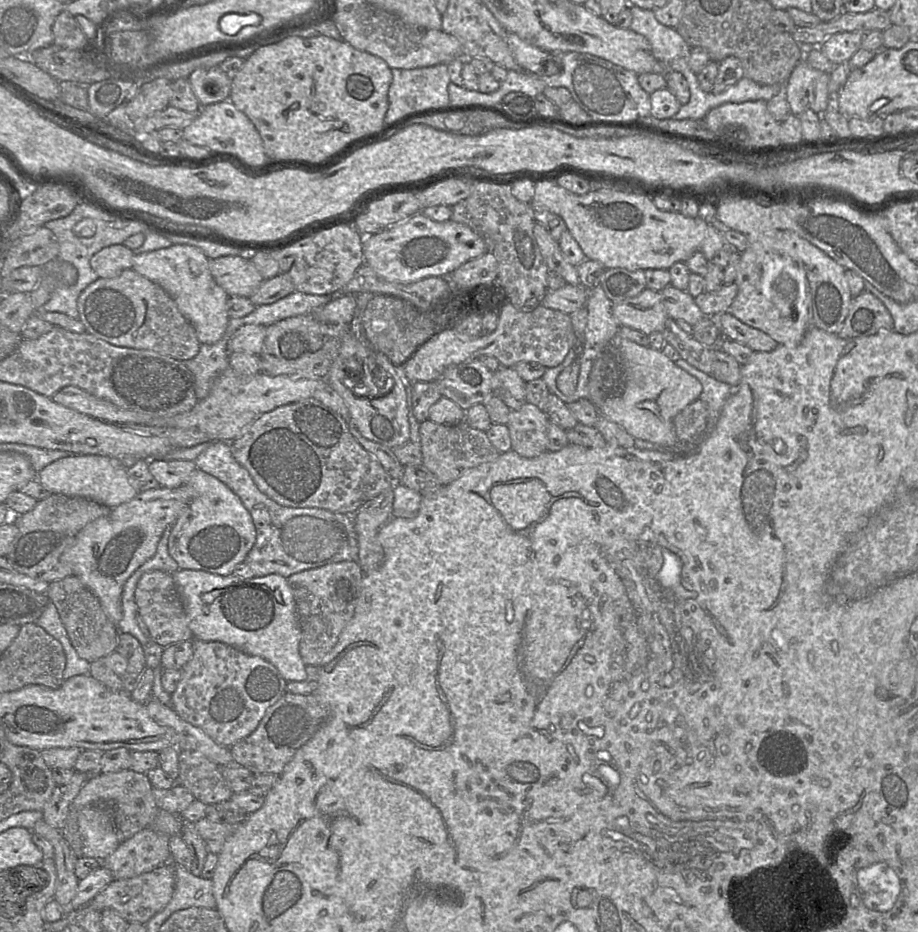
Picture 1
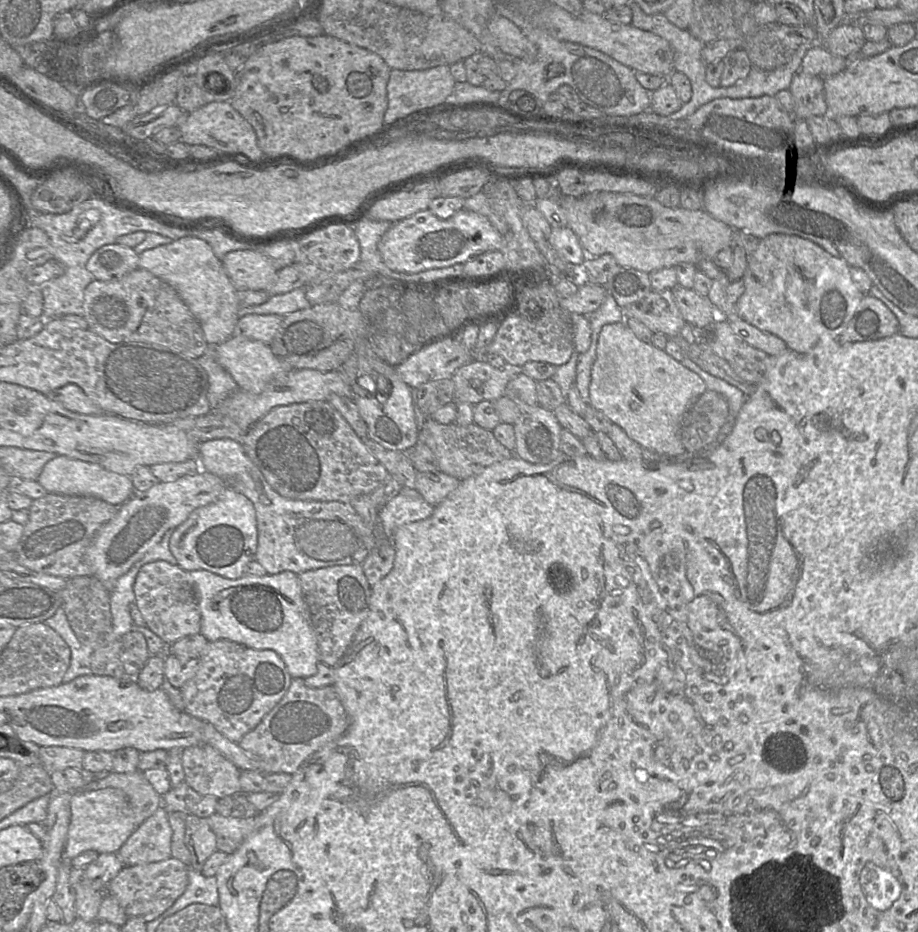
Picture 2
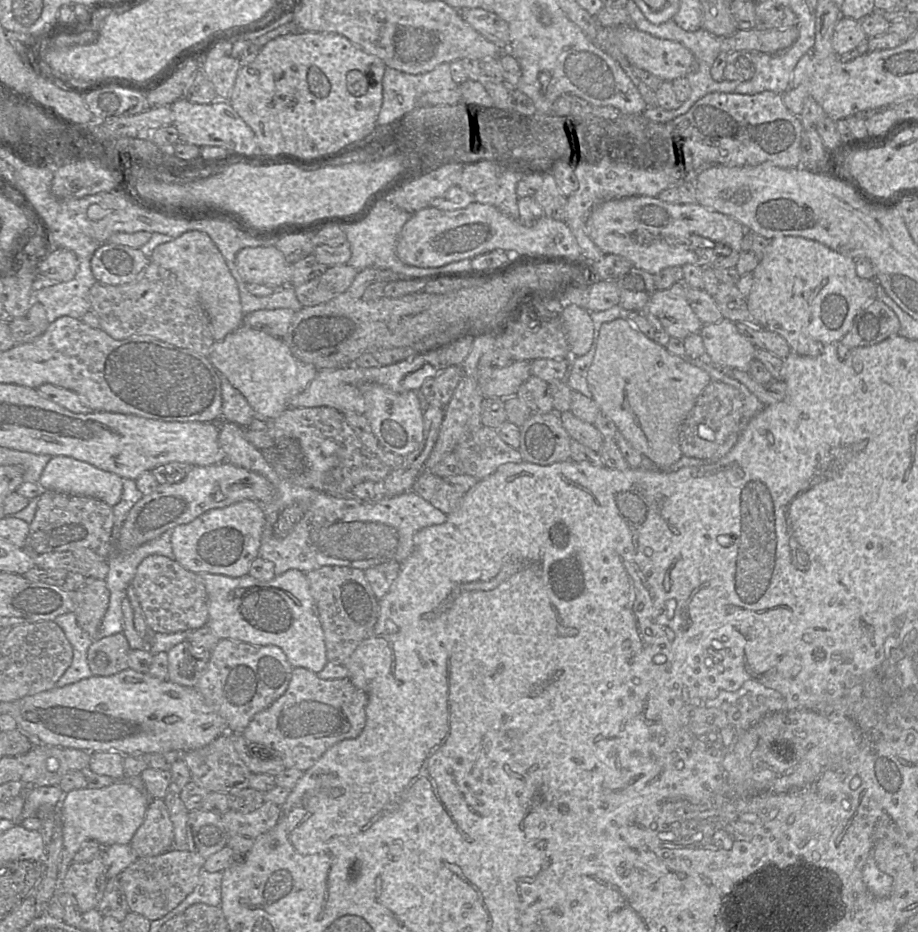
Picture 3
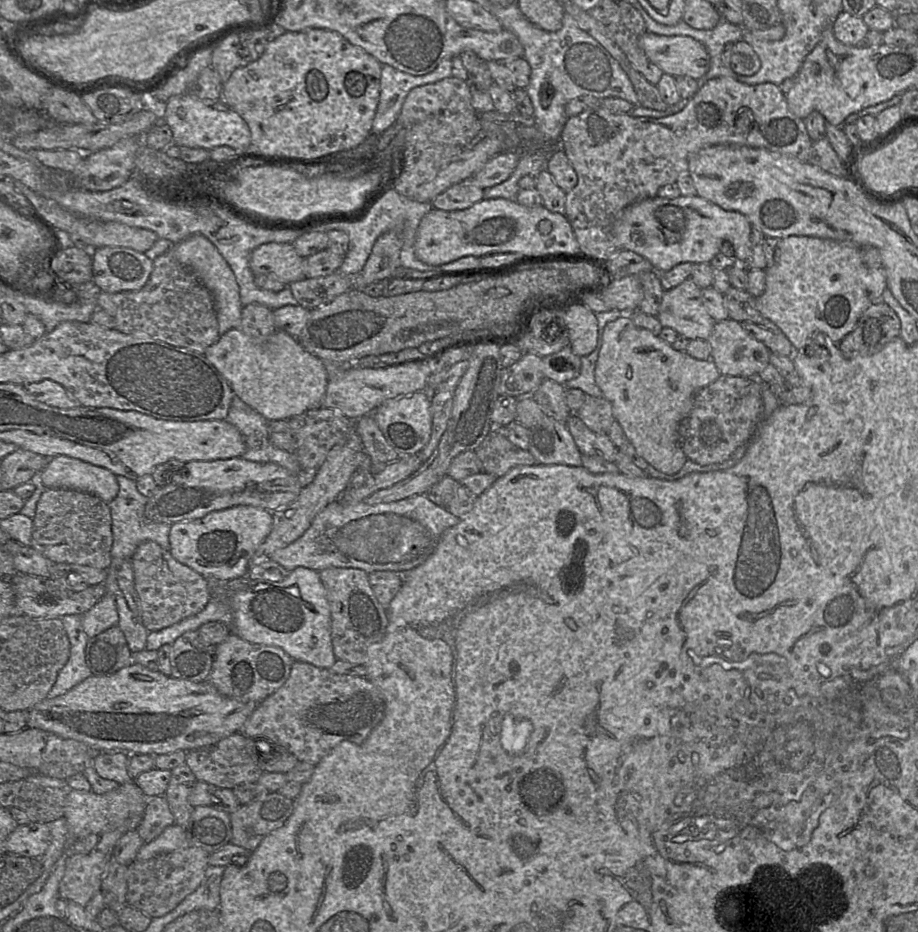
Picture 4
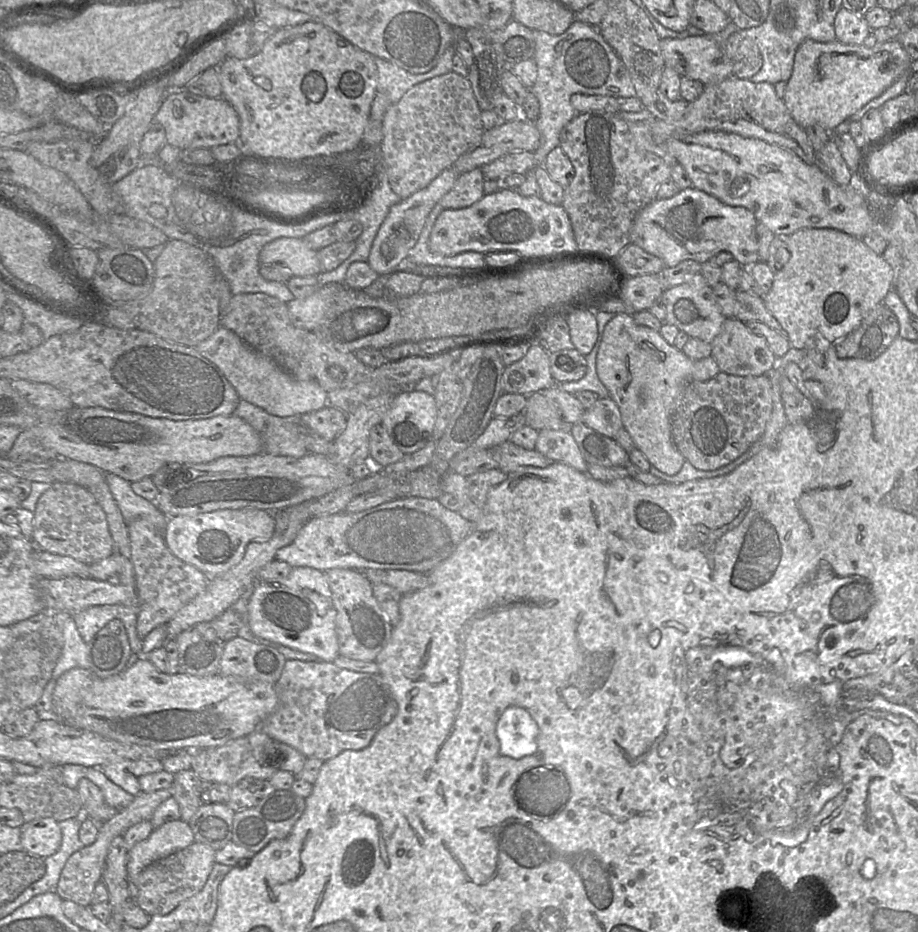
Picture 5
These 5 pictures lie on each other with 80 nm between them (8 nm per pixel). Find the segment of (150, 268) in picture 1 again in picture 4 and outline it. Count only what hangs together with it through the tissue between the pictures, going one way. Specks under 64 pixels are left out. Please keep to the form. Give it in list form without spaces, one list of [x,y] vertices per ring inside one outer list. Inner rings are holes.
[[[194,234],[174,245],[174,255],[180,263],[189,267],[197,275],[201,283],[212,294],[218,320],[219,336],[237,328],[240,324],[243,309],[239,286],[231,268],[214,244],[205,236]]]

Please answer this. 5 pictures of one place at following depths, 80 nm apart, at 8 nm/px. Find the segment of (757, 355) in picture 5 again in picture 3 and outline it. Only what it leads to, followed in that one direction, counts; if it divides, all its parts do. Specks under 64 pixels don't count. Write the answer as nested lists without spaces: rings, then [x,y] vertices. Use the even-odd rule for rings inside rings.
[[[723,318],[718,322],[703,325],[699,333],[706,353],[714,365],[748,371],[751,361],[755,359],[756,347],[740,334],[733,321]]]

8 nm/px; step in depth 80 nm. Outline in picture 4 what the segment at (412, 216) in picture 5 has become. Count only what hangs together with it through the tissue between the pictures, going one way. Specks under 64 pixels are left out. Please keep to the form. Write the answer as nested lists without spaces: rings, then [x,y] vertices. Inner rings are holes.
[[[394,231],[385,232],[377,238],[361,271],[363,288],[378,280],[390,278],[391,273],[401,266],[401,248],[401,234],[399,238]]]

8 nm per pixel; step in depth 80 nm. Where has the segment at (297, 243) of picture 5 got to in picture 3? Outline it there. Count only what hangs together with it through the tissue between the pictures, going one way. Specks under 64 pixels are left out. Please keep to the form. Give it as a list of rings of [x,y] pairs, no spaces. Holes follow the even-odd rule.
[[[247,247],[236,255],[236,267],[247,284],[261,284],[275,288],[290,286],[292,264],[275,247]]]

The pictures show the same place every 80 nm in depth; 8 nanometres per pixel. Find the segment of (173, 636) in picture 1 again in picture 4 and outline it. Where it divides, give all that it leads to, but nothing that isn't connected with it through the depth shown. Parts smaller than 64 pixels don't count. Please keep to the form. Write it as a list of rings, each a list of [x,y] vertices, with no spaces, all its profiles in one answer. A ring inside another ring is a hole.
[[[152,540],[143,541],[132,556],[135,587],[141,605],[141,623],[149,631],[158,631],[190,616],[200,613],[212,597],[212,587],[208,578],[176,560],[169,550]]]

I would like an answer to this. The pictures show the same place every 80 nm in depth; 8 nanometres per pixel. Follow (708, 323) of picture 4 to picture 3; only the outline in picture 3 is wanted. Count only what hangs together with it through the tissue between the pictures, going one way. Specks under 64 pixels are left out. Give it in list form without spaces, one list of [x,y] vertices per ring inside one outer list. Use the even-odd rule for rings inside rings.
[[[683,281],[665,290],[656,290],[641,312],[656,327],[671,337],[684,339],[700,332],[702,322],[687,301]]]

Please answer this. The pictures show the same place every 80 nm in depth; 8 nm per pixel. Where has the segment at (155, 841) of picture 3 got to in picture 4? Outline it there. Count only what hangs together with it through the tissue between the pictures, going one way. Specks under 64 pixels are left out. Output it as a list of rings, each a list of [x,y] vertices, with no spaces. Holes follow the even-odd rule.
[[[165,795],[148,797],[142,821],[137,828],[144,844],[157,838],[172,824],[175,824],[174,816]]]

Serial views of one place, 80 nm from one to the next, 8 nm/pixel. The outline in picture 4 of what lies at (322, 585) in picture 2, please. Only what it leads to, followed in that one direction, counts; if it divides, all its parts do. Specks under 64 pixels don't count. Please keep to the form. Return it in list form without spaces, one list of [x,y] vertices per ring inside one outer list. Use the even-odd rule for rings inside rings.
[[[330,567],[319,573],[331,614],[331,639],[336,659],[363,664],[368,648],[386,632],[388,616],[378,602],[369,582],[369,574],[359,568]]]

